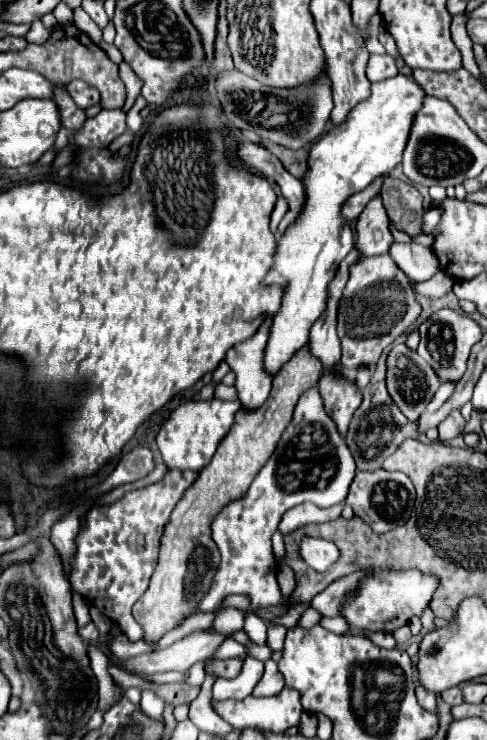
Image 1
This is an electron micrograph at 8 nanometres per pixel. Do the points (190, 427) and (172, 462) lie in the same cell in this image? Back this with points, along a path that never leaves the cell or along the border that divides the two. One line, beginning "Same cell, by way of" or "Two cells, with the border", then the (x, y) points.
Same cell, by way of (174, 462)

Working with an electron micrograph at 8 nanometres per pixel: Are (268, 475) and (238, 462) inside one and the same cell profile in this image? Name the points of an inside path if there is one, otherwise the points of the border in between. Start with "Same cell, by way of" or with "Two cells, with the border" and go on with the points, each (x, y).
Two cells, with the border (212, 538), (212, 521), (228, 503), (242, 498), (246, 494), (258, 471), (262, 469), (274, 454), (284, 429), (292, 420), (292, 413), (298, 402)

